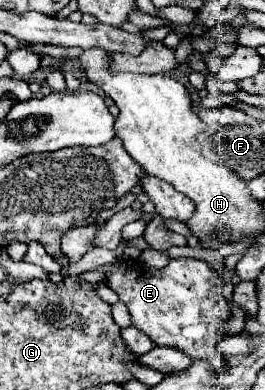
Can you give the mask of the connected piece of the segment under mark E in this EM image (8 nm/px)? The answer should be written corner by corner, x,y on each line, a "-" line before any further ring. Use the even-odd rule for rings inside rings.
175,258
163,270
151,270
139,262
125,272
117,268
105,276
105,284
127,304
133,326
145,332
155,346
173,346
191,360
209,360
211,370
221,374
227,370
225,360
217,352
219,326
229,318
229,304
221,304
223,276
211,264
195,258

